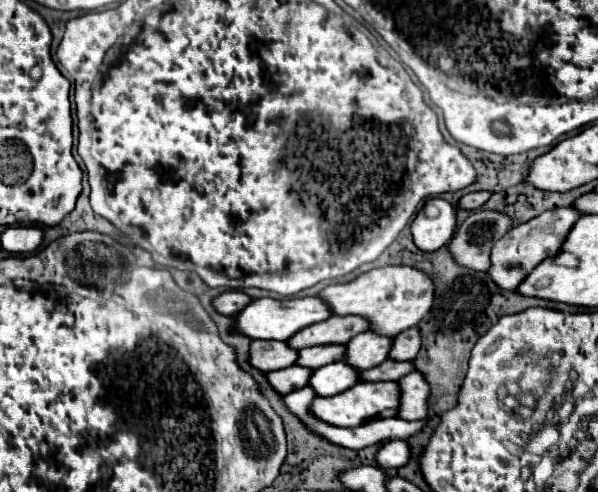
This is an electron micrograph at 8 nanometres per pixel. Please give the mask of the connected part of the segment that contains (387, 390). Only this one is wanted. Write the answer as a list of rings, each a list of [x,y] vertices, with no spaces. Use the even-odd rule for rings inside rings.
[[[357,382],[353,388],[337,394],[337,396],[329,396],[329,398],[319,396],[317,400],[313,400],[313,414],[329,424],[353,428],[353,426],[361,426],[363,422],[373,420],[373,418],[397,416],[399,404],[401,404],[399,382]]]

